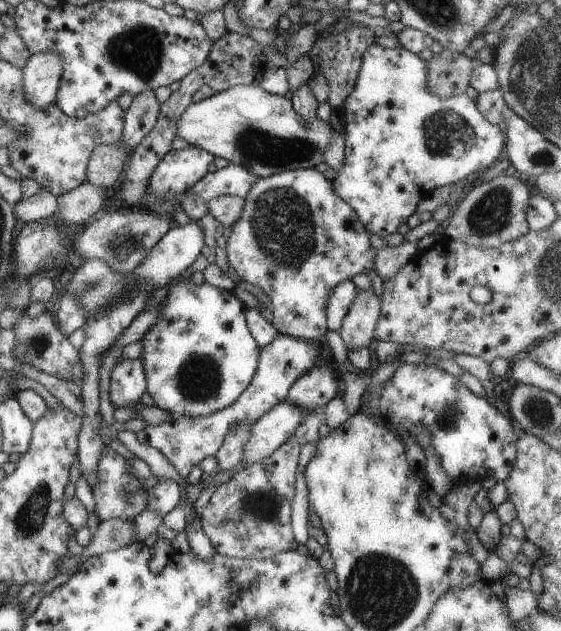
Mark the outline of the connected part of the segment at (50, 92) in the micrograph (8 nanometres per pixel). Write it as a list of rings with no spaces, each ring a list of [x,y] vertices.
[[[52,51],[34,53],[21,71],[22,91],[24,91],[26,101],[32,107],[43,109],[55,101],[62,77],[62,57],[60,55]]]

